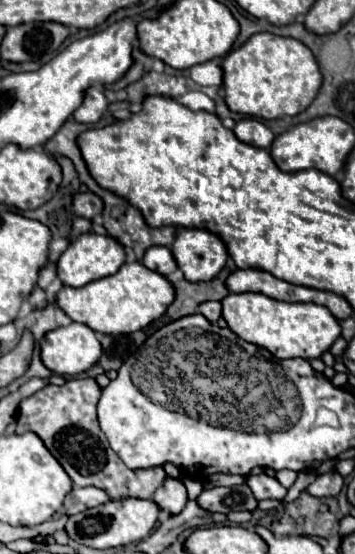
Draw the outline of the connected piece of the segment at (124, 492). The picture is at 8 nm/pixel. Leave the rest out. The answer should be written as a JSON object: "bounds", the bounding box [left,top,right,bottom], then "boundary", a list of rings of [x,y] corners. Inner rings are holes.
{"bounds":[17,378,165,500],"boundary":[[[93,378],[69,380],[63,386],[49,384],[33,396],[21,400],[17,408],[17,434],[31,430],[41,436],[49,452],[59,460],[77,486],[101,488],[111,500],[153,498],[155,490],[165,480],[163,468],[155,466],[149,470],[131,470],[121,462],[121,458],[117,458],[97,422],[99,396],[101,388]]]}

